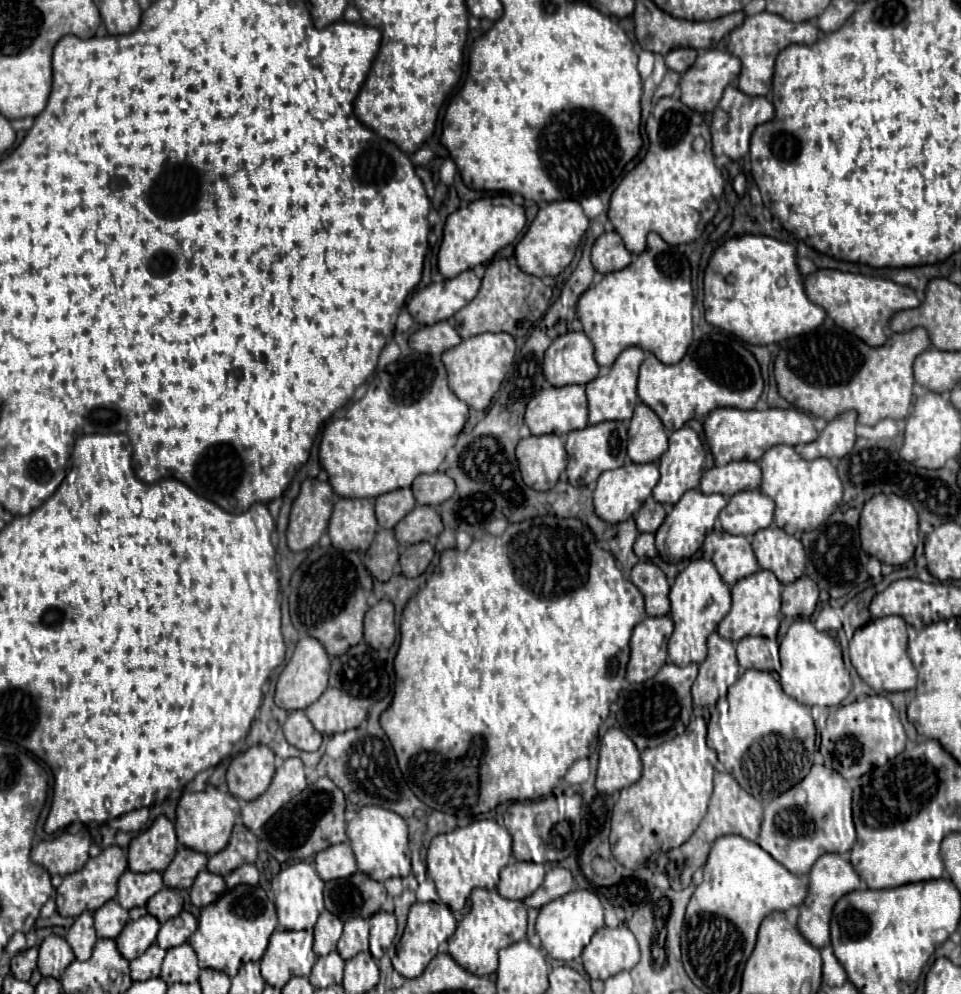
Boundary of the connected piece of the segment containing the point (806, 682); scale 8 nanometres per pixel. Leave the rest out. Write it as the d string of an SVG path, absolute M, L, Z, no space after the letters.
M795 620L789 626L779 646L779 656L781 656L781 672L779 672L781 680L779 682L785 694L799 700L801 704L837 706L849 694L851 678L843 664L841 646L837 646L829 634L819 632L809 620Z

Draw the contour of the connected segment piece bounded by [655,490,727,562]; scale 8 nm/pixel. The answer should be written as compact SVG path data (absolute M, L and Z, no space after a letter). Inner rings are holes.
M687 490L681 496L681 500L673 506L673 510L667 514L667 518L660 527L667 528L667 532L664 529L659 529L655 533L656 546L659 540L664 541L667 539L667 550L669 550L671 560L679 562L683 558L691 558L701 548L707 532L713 530L713 524L715 524L719 512L725 508L725 504L727 502L721 494L703 494L701 490Z

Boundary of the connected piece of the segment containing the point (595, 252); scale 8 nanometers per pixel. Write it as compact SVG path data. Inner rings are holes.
M617 232L601 234L591 248L593 268L601 274L623 270L631 262L631 254L623 246L623 240Z

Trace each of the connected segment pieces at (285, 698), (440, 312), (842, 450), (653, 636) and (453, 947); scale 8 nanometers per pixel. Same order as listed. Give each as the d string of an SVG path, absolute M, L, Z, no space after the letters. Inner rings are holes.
M305 636L297 642L295 652L283 672L277 678L277 690L275 690L275 704L283 710L305 710L309 704L313 704L327 688L327 676L329 676L329 656L325 648L319 644L319 640Z
M467 270L451 280L439 284L433 282L427 288L415 291L407 302L407 310L419 324L437 324L449 320L459 308L469 304L479 292L479 286L481 280L473 270Z
M853 410L843 412L825 426L825 430L819 434L817 440L803 446L801 456L805 460L815 460L821 456L829 460L843 458L847 452L851 452L855 444L855 422L857 414Z
M669 616L643 618L631 634L631 660L627 666L629 682L643 682L655 676L667 662L667 640L673 632Z
M475 888L471 892L471 912L457 924L455 934L449 942L449 954L453 960L475 976L489 976L497 970L497 954L513 942L525 938L527 930L527 908L519 900L507 900L499 896L496 889Z

